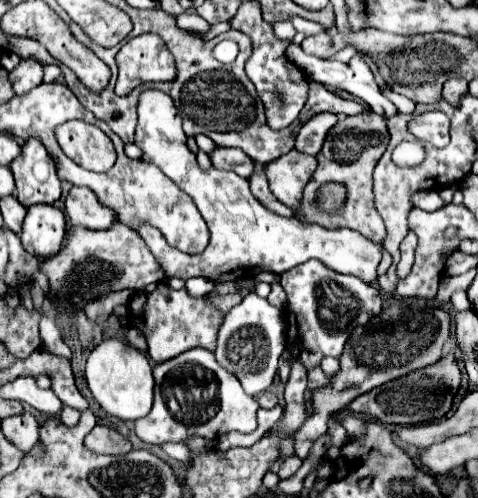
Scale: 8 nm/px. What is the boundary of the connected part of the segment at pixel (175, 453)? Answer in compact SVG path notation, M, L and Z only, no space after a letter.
M164 444L164 452L176 460L190 462L190 448L186 444Z

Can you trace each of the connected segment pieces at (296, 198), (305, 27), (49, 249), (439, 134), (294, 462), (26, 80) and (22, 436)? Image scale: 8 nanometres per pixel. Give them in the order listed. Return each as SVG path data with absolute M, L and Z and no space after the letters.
M296 148L264 166L272 194L294 212L302 198L302 190L314 170L316 156L308 156L306 152L300 152Z
M292 18L290 20L294 24L294 28L306 36L312 36L312 34L320 34L322 30L328 30L324 28L322 24L316 24L316 22L310 22L310 20L304 20L304 18Z
M36 204L28 208L24 226L22 226L22 244L24 250L36 258L50 258L60 252L62 240L66 234L64 212L58 206Z
M428 112L428 114L416 114L414 120L410 122L410 132L422 140L422 142L430 142L438 148L446 146L450 142L450 134L448 134L450 122L448 116L442 112Z
M290 456L290 458L286 458L286 460L280 464L278 476L280 476L280 478L290 478L300 466L302 466L302 460L300 460L298 456Z
M20 60L20 64L10 72L10 82L18 96L30 92L38 84L42 84L42 64L38 60Z
M28 412L2 420L2 430L8 442L16 444L16 448L20 448L22 452L30 452L38 442L38 422Z

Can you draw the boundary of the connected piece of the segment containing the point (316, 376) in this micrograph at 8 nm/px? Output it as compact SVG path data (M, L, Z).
M320 366L310 370L307 373L307 378L310 383L308 384L308 389L310 390L331 384L330 377L322 371Z

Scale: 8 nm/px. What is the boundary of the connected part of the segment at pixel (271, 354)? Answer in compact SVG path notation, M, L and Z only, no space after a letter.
M244 278L236 283L239 289L247 289L250 292L238 306L226 312L224 322L218 330L216 360L220 366L228 368L228 372L232 372L240 380L246 394L256 396L272 386L274 376L278 372L278 358L284 352L286 320L280 308L274 308L266 298L260 298L256 294L251 278Z

